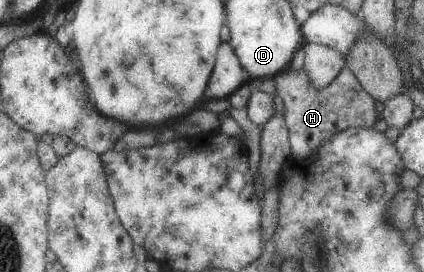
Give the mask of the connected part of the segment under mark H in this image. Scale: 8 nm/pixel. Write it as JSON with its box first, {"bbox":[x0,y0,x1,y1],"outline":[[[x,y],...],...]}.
{"bbox":[272,66,378,159],"outline":[[[346,66],[329,84],[317,90],[309,86],[303,70],[294,71],[288,67],[277,73],[272,80],[275,83],[276,94],[284,102],[283,116],[288,130],[290,159],[306,159],[314,148],[336,132],[349,127],[372,129],[378,120],[374,98],[363,90]]]}

